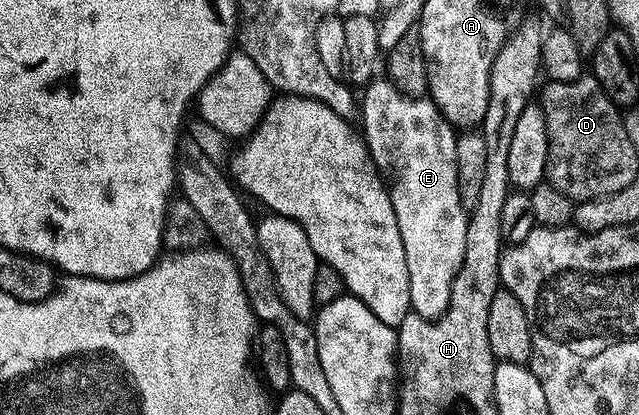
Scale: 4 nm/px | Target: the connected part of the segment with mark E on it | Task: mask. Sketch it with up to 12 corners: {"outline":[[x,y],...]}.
{"outline":[[363,88],[362,134],[439,319],[466,253],[457,132],[431,98]]}

